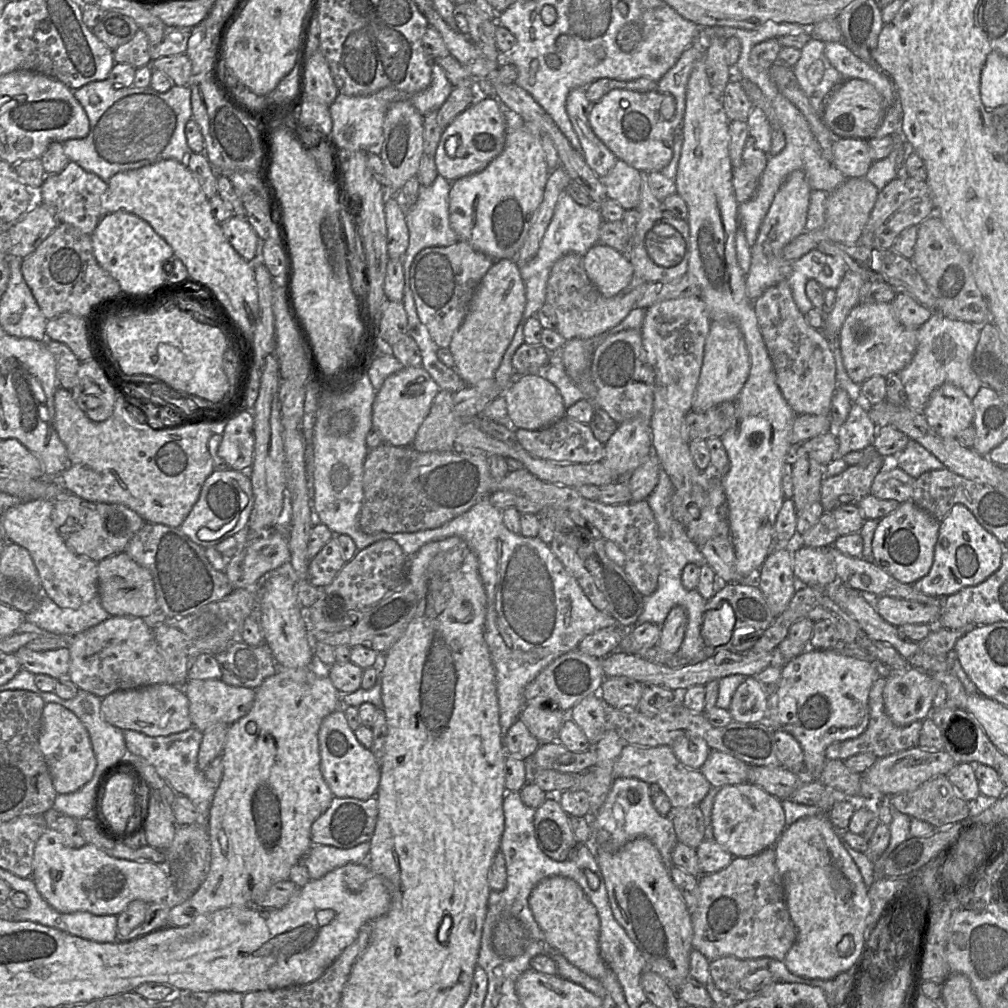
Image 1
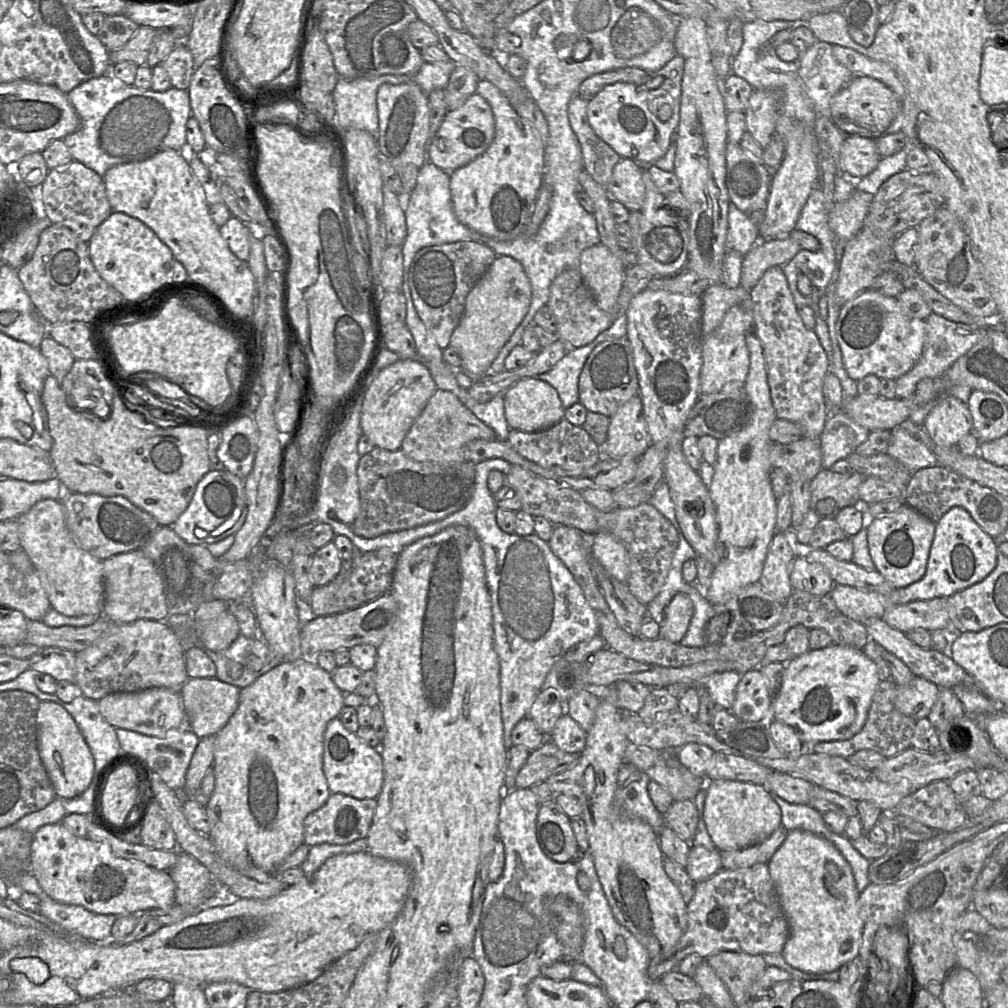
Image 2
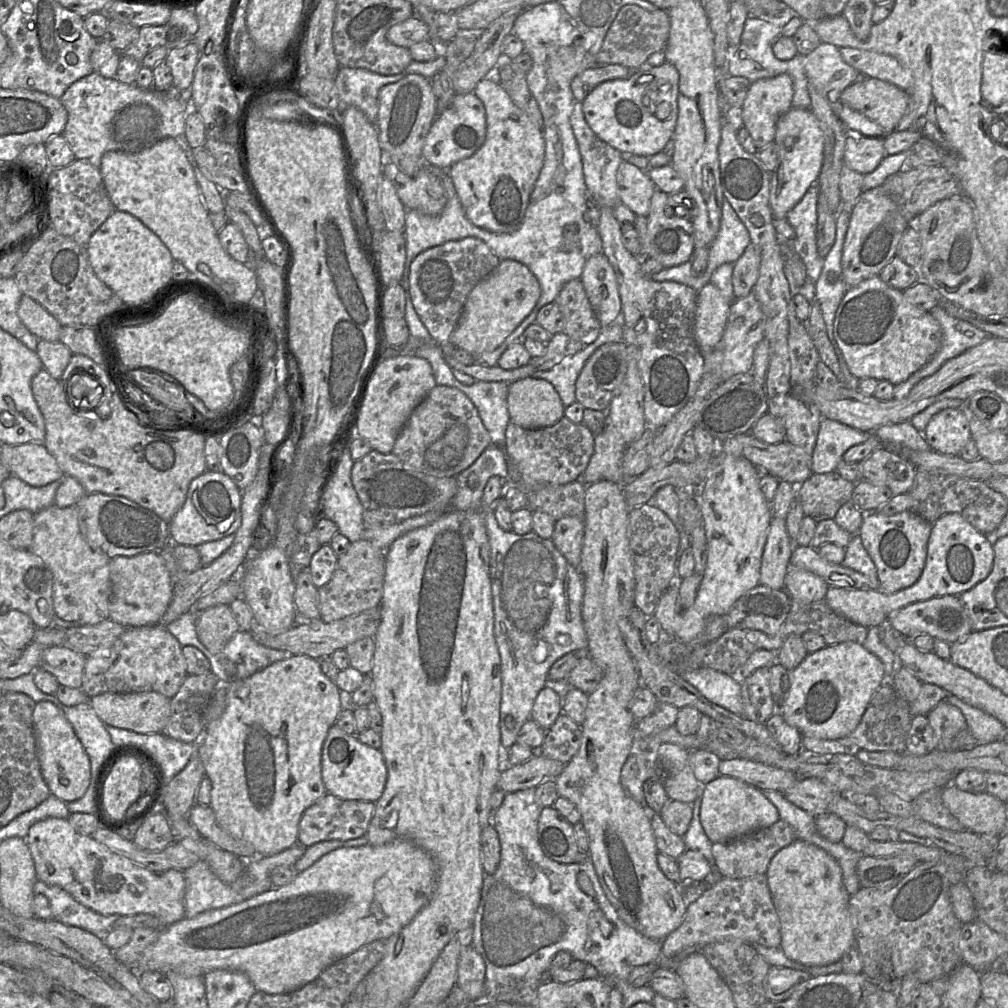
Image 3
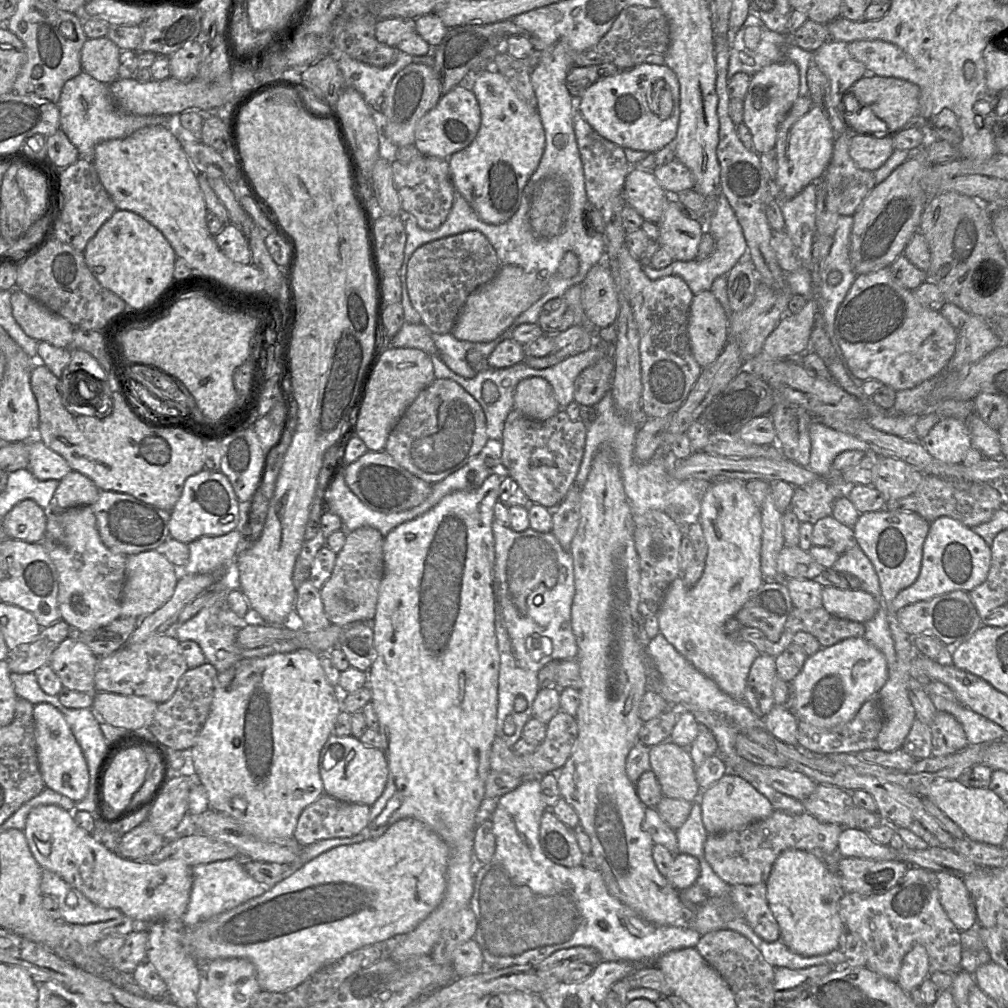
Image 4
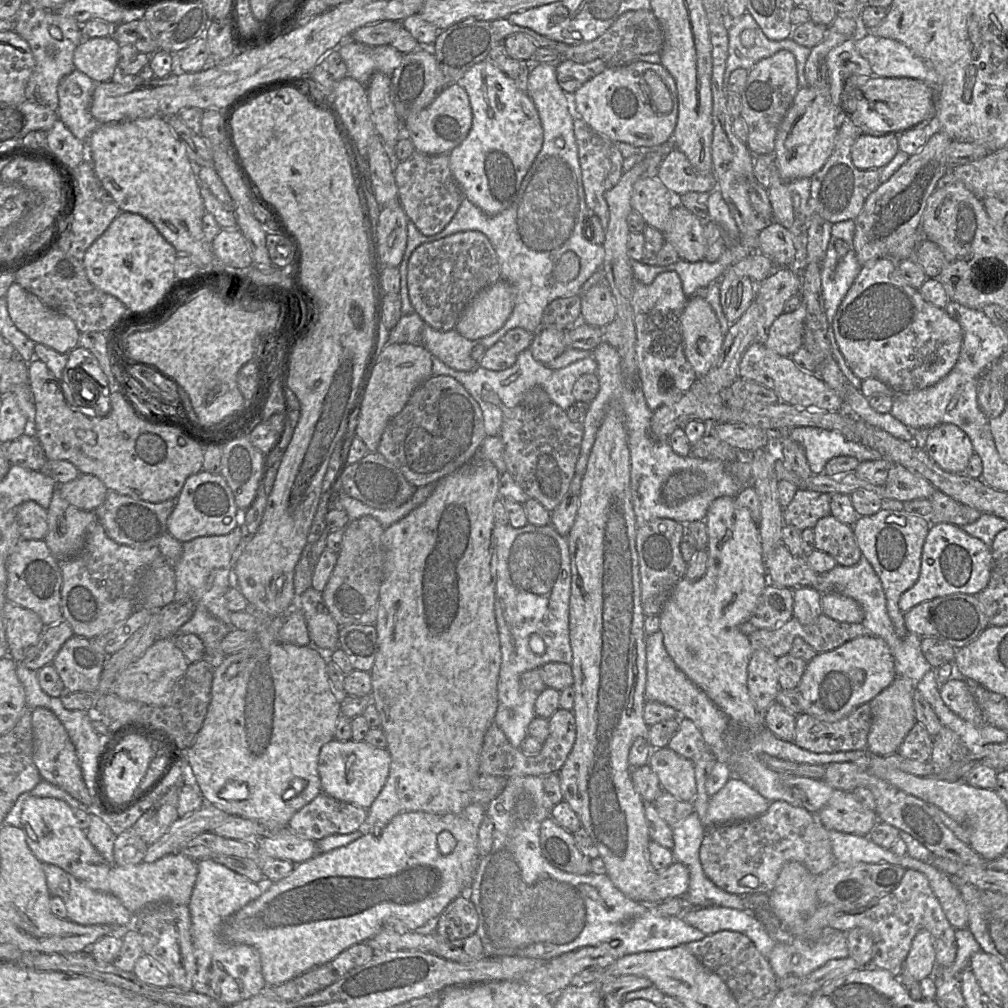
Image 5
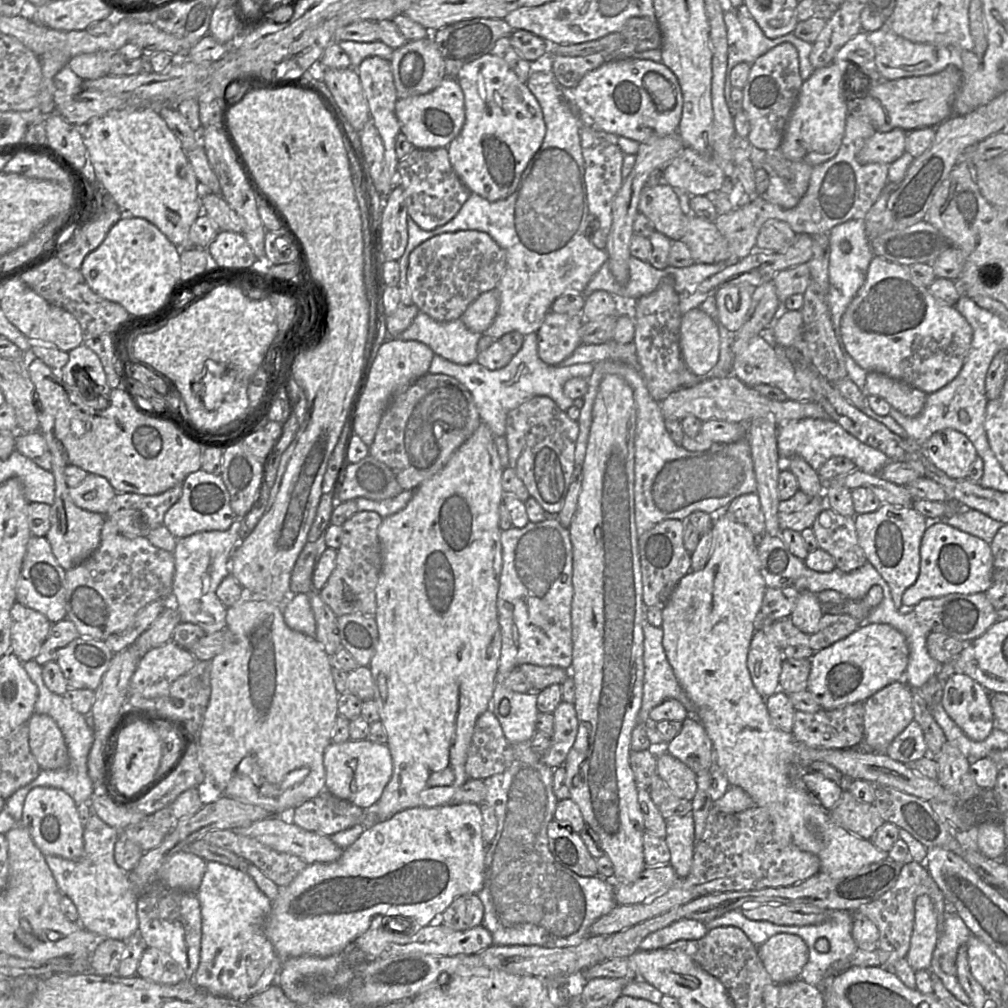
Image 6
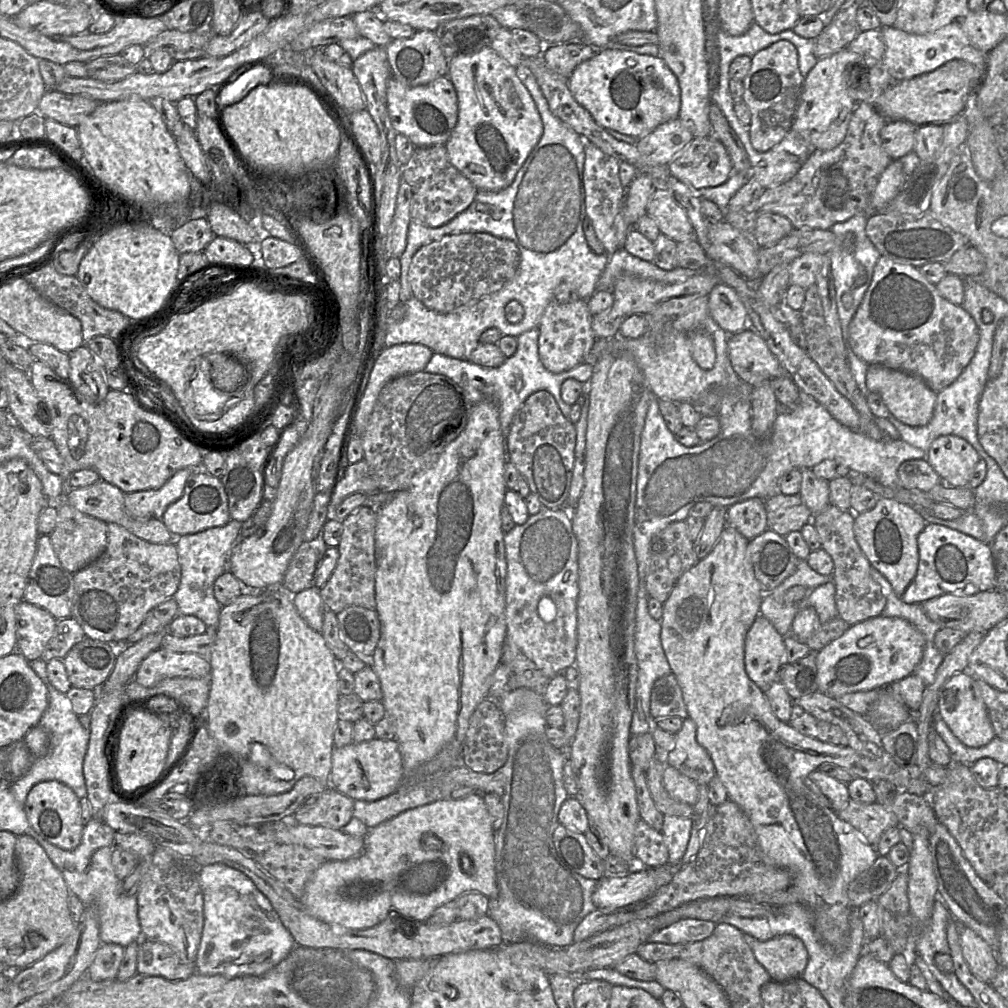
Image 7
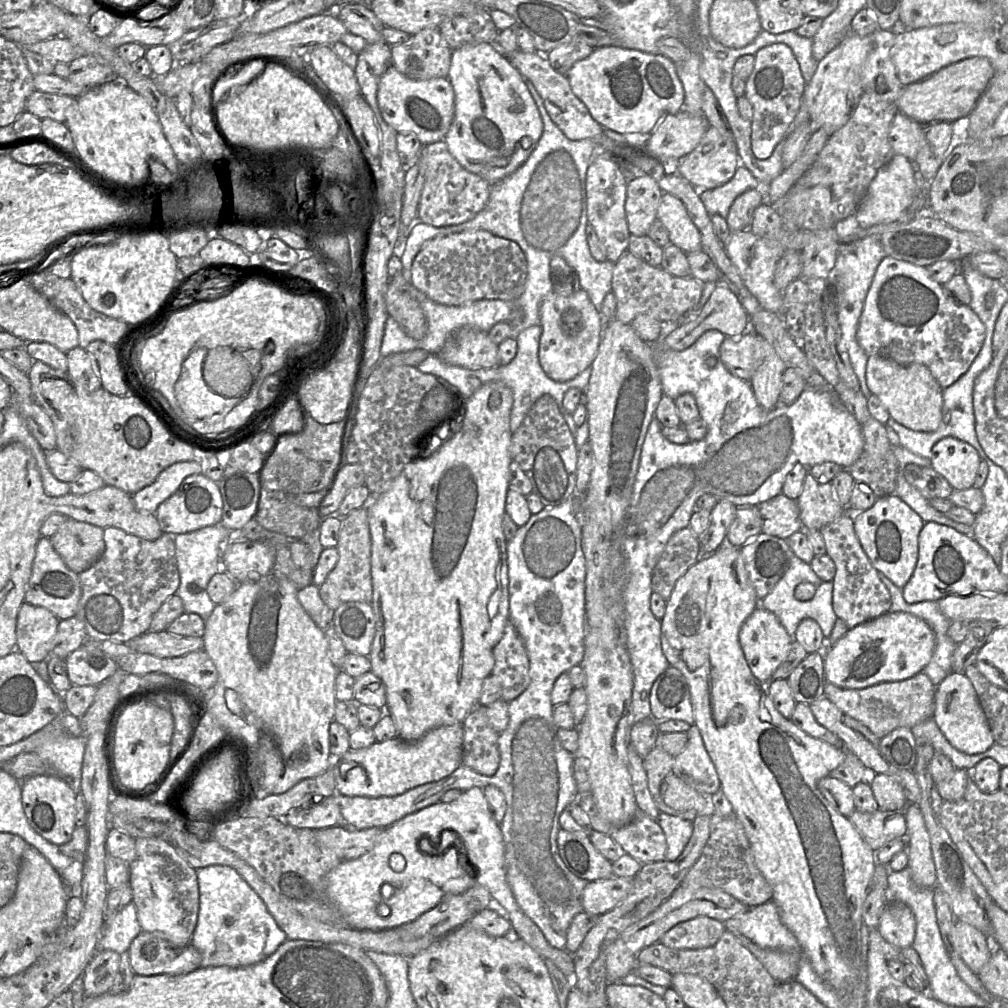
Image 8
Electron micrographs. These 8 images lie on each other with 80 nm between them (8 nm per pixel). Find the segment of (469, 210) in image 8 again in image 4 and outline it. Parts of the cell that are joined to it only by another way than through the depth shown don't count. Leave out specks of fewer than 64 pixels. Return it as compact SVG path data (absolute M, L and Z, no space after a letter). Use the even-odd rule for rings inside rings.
M420 155L409 163L391 160L393 181L400 196L401 208L416 219L418 226L426 231L438 229L448 217L454 200L448 159Z

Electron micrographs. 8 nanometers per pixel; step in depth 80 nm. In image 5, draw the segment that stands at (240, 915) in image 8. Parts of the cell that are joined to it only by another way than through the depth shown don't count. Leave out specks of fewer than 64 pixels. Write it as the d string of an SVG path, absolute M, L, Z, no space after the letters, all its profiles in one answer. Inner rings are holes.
M213 859L198 861L197 880L188 903L197 962L193 989L212 997L222 1006L237 1004L259 994L267 986L257 949L245 944L229 943L223 938L223 926L228 918L260 897L263 891L263 884L255 883Z

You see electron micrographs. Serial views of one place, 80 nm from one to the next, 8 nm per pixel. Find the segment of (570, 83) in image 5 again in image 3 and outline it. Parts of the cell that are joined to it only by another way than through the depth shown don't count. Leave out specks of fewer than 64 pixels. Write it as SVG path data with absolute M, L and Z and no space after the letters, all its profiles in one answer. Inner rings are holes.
M606 64L595 68L586 69L576 75L571 81L571 90L575 101L582 102L586 96L599 84L609 80L625 79L633 70L619 65Z

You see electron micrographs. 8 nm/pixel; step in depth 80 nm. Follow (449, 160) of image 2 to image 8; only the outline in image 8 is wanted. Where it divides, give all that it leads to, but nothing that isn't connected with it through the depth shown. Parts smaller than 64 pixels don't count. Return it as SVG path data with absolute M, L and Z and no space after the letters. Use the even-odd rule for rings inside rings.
M391 65L379 80L377 102L384 121L397 132L414 133L423 145L444 140L454 118L454 101L447 77L412 80Z

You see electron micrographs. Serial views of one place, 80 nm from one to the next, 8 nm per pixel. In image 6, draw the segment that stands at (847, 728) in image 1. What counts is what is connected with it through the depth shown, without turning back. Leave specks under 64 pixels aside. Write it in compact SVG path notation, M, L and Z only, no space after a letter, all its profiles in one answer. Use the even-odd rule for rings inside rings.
M860 623L861 626L846 638L816 651L811 661L807 690L824 710L833 710L853 703L864 703L885 686L904 679L909 660L909 647L905 636L888 624Z

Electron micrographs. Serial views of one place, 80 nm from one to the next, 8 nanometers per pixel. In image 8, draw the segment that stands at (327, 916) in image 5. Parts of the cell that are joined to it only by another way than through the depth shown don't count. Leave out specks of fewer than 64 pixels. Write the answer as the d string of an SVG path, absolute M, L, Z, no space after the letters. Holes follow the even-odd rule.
M473 787L466 791L462 791L461 795L456 800L450 803L437 802L415 813L409 814L403 817L402 819L400 819L399 821L393 823L389 827L385 828L381 833L381 835L376 840L373 848L369 852L365 853L364 855L362 855L357 859L343 860L330 871L330 873L327 876L326 891L330 900L338 909L342 919L344 920L347 926L353 927L355 929L368 929L371 931L380 931L384 929L399 927L401 925L414 921L423 913L434 908L446 895L463 894L468 889L470 889L475 885L484 886L490 892L493 902L495 902L497 908L499 908L510 921L512 926L511 931L513 932L513 936L524 941L544 960L552 961L560 969L560 971L565 975L565 977L573 981L574 975L575 975L575 969L574 969L574 959L572 954L569 953L566 949L560 950L551 946L545 939L540 929L519 908L506 879L504 854L505 854L505 848L504 848L503 837L500 829L500 824L496 822L493 816L491 808L483 793L483 789L478 787Z

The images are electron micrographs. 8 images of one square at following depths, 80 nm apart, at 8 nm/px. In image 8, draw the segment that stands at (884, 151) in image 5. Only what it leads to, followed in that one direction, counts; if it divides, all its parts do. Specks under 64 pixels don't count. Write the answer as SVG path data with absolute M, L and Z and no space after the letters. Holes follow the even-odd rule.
M897 112L889 130L889 141L895 154L901 154L910 161L916 159L921 145L922 125L902 112Z

